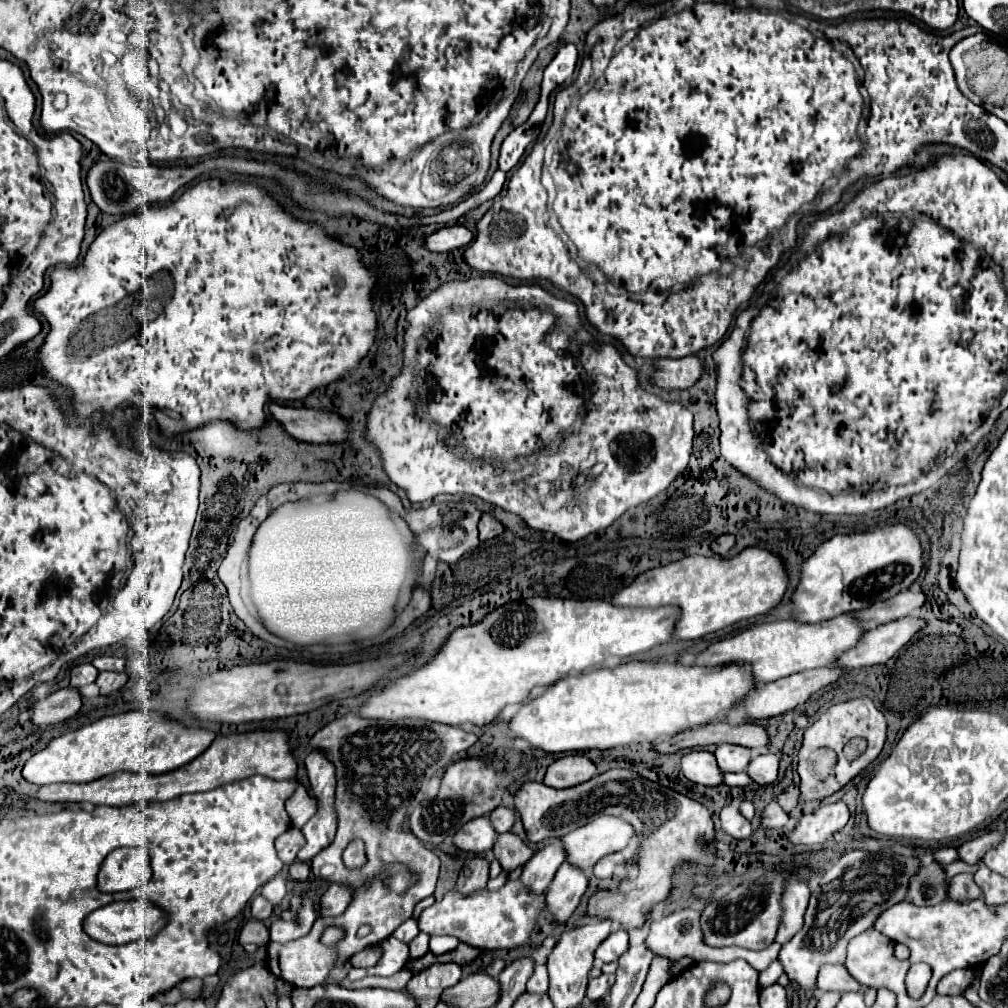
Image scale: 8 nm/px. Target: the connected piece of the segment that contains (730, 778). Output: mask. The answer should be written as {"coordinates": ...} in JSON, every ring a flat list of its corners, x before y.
{"coordinates":[[739,772,739,774,725,774,725,784,727,786,747,786,751,782,751,778,745,774,745,772]]}

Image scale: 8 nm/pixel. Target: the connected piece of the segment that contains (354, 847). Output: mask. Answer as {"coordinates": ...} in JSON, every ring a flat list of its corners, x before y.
{"coordinates":[[351,840,343,852,343,862,349,870,357,870,365,864,365,844,361,840]]}

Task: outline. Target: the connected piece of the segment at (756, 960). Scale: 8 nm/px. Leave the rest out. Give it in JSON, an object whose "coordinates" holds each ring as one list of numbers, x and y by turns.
{"coordinates":[[773,942,771,948,767,950,747,950,747,962,755,966,757,972,763,972,763,968,767,968,773,960,777,960,779,950,781,950,781,944,777,942]]}

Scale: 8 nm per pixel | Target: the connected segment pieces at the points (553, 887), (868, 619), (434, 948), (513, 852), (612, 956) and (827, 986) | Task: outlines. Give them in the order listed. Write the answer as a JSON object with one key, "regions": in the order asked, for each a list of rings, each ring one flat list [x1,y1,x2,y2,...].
{"regions":[[[563,862,547,888,547,910,555,924,565,924,587,890,587,876]],[[909,588,909,590,895,594,893,598,877,602,873,608,869,608,865,612,857,612,857,616,869,630,877,624,885,624,885,622,891,622,891,620,897,620,903,616,917,614,925,606,925,602,927,602,927,596,921,590]],[[433,936,431,942,429,942,429,952,435,954,435,956,439,956,439,954,455,950,457,944,459,944,459,940,453,938,453,936]],[[505,832,499,834,495,844,493,844,493,854,499,860,499,864,503,866,503,870,513,872,515,868,523,866,531,856,533,850,513,832]],[[625,930,613,932,605,942,601,942,599,950,595,952,595,966,601,966,605,962,615,962,627,948,629,948,627,932]],[[823,966,817,976,817,988,821,992,835,990,835,992,865,992,865,986,861,986,845,966]]]}

